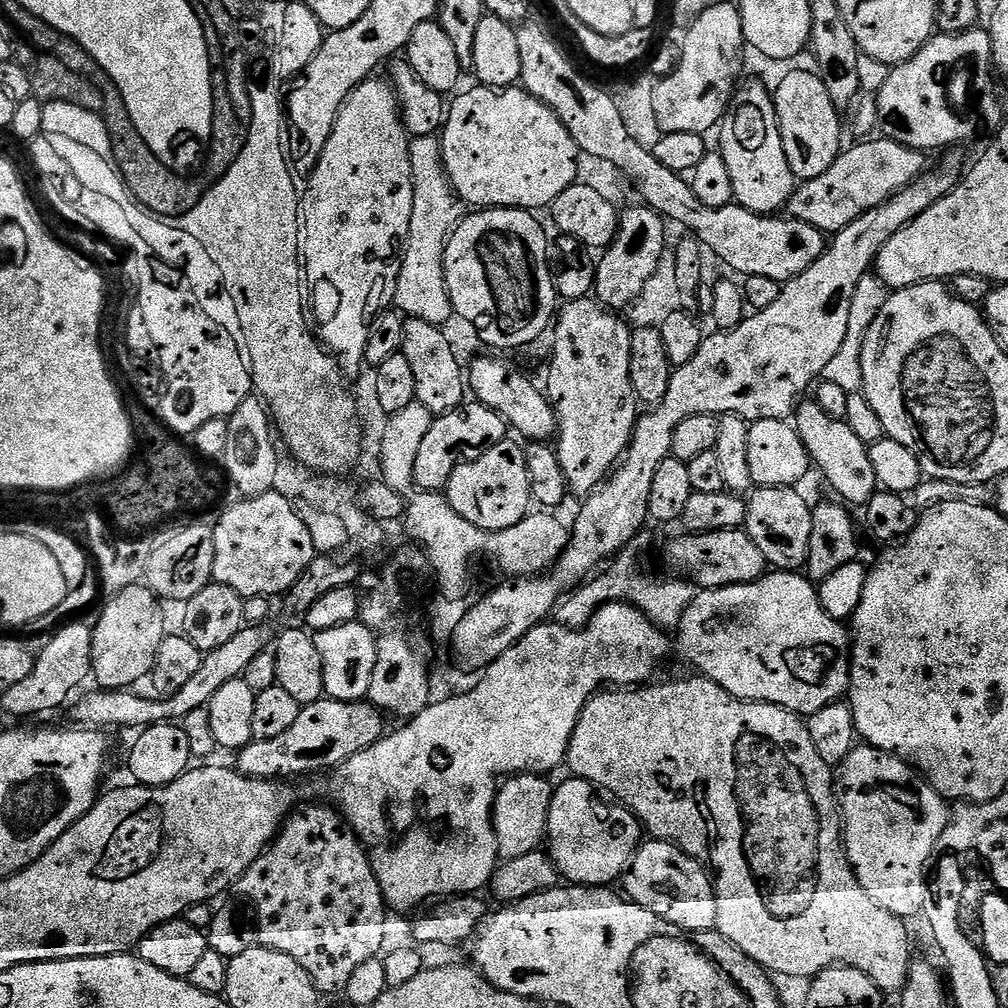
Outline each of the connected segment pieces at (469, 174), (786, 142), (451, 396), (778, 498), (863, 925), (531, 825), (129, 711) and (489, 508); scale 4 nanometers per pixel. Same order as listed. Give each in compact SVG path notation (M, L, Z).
M472 86L469 92L462 92L455 97L457 100L453 104L451 101L447 109L440 145L446 174L450 178L452 188L460 195L465 205L476 210L547 209L554 202L554 198L562 194L562 190L577 183L576 171L580 168L582 153L574 138L570 138L570 130L562 126L558 114L554 114L550 106L546 106L520 86L502 89Z
M815 71L788 72L774 88L776 105L776 121L782 134L782 146L786 150L786 162L790 162L790 170L797 181L803 182L818 178L818 174L826 174L836 157L842 151L840 145L841 113L830 102L830 94L826 94L826 86L820 81Z
M411 318L404 321L404 347L406 362L414 374L416 402L433 414L443 414L460 407L466 400L466 372L460 360L452 353L452 344L443 327Z
M761 488L747 497L748 513L744 528L749 538L762 550L765 565L776 570L800 570L805 567L810 546L812 508L791 488Z
M692 674L689 680L664 680L661 684L657 682L649 682L643 686L624 686L619 690L601 690L588 701L588 704L582 710L582 714L578 718L578 726L574 726L574 734L570 738L570 746L568 747L568 755L566 757L566 768L569 768L573 777L581 780L587 780L589 784L597 789L603 790L609 797L615 798L624 807L631 810L636 819L646 829L649 837L657 840L667 840L669 844L674 844L680 848L686 855L693 856L695 860L701 862L709 862L713 860L716 863L716 876L714 872L714 887L716 889L716 927L715 931L726 937L731 944L738 950L746 953L755 964L759 964L761 968L769 973L780 976L808 976L814 978L819 972L825 968L835 968L843 966L845 968L857 968L862 970L862 974L870 977L880 988L881 993L898 994L904 988L904 983L908 977L908 966L910 963L910 955L908 956L908 928L901 917L890 914L890 910L882 910L882 906L878 906L878 902L874 902L874 898L870 898L870 894L866 894L866 890L860 888L858 878L854 874L852 865L848 862L848 853L844 851L844 842L842 839L842 816L838 811L838 796L834 791L834 772L826 763L822 762L822 758L818 758L818 750L814 750L814 742L810 742L810 734L808 733L808 725L795 712L787 712L785 708L779 708L776 704L765 704L754 700L740 700L737 696L732 696L726 690L722 690L722 686L718 686L712 680L707 680L705 676Z
M517 774L507 777L496 789L492 825L496 831L496 845L504 860L522 858L522 854L537 851L545 843L554 788L544 780L547 779L540 774Z
M246 626L226 646L213 652L203 653L198 670L182 690L165 695L160 700L151 700L148 696L135 696L132 690L95 690L89 696L84 696L76 704L72 716L77 725L91 726L96 730L109 730L108 728L136 728L143 730L150 724L166 724L183 721L190 710L205 707L219 688L226 686L226 682L239 680L244 675L246 666L258 654L269 651L274 640L274 632L268 626Z
M505 438L498 442L498 446L486 450L482 458L458 466L448 479L446 495L450 506L454 506L454 510L466 518L466 522L474 522L474 526L487 532L506 530L522 522L529 515L531 508L528 507L534 504L524 448L515 442L515 439Z

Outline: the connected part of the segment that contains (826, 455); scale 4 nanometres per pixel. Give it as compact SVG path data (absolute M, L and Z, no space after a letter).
M808 398L794 413L794 427L806 446L809 461L815 467L816 464L820 467L825 482L841 496L837 497L848 506L867 504L868 499L878 490L874 466L870 466L869 445L864 444L862 438L854 434L854 430L850 430L847 419L839 420L826 414L826 410L822 410L815 399Z

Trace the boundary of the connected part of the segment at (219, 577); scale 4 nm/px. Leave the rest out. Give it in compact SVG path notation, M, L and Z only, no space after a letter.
M276 491L264 492L260 496L244 498L233 508L228 508L214 524L214 566L212 578L215 583L230 586L242 597L267 596L287 593L298 582L298 578L310 566L317 550L311 541L310 530L304 524L304 517L296 513L297 505Z

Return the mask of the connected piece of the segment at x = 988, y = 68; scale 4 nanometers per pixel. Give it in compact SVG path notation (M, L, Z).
M973 26L967 32L936 34L904 64L897 64L875 93L878 128L887 139L916 152L931 153L931 148L948 148L968 140L980 127L1001 123L1004 108L996 93L997 73L992 62L992 39L983 27Z

